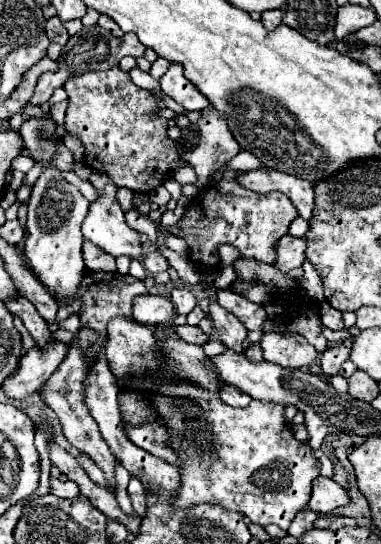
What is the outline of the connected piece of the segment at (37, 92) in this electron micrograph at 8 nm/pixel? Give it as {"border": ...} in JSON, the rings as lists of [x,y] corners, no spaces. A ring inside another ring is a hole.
{"border":[[[98,25],[84,27],[80,33],[72,35],[70,41],[68,41],[68,45],[62,49],[62,57],[58,59],[60,69],[56,73],[44,73],[44,75],[38,77],[36,89],[34,89],[32,97],[28,99],[28,105],[40,107],[42,103],[46,103],[52,97],[52,91],[56,87],[62,87],[68,77],[74,77],[74,75],[80,75],[80,73],[86,73],[86,71],[106,71],[106,69],[112,69],[114,65],[118,65],[118,61],[122,57],[130,55],[130,57],[138,59],[138,57],[144,55],[144,51],[146,51],[146,47],[140,45],[140,41],[138,41],[138,37],[134,33],[126,33],[120,39],[116,39],[108,31],[100,29]]]}

